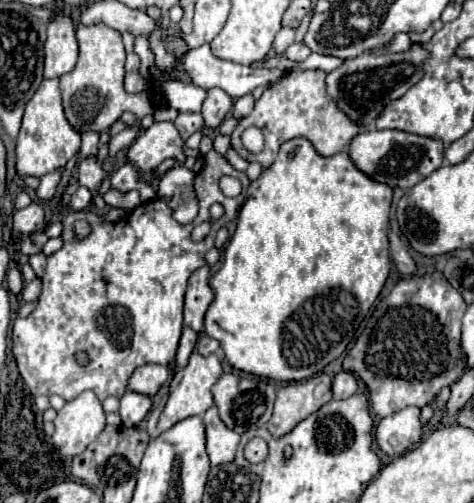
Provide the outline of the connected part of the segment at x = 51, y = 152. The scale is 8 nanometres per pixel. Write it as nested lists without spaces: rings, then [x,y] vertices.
[[[44,80],[32,100],[26,104],[26,112],[22,118],[20,134],[16,140],[16,174],[20,178],[36,176],[42,178],[50,172],[56,172],[66,166],[66,162],[78,152],[80,134],[68,124],[64,110],[58,80]]]

